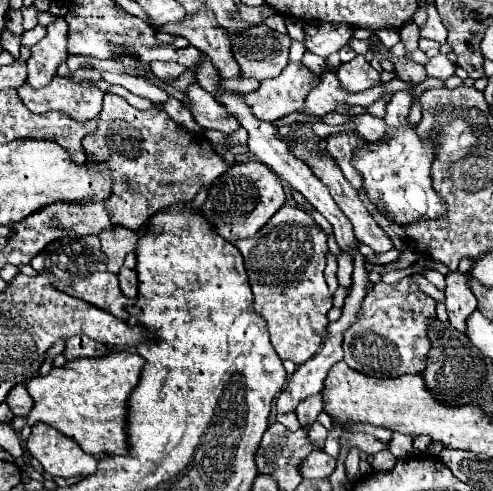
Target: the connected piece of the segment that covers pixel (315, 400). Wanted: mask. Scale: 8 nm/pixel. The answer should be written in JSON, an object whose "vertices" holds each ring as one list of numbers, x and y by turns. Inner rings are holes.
{"vertices":[[313,396,313,398,305,398,305,402,301,402,301,406,297,406,297,418,299,424,303,428,303,432,309,432,311,424,317,420,319,412,321,412,321,396]]}

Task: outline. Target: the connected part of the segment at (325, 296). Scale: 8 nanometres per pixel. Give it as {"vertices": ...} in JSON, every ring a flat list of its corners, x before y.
{"vertices":[[285,204,285,206,281,206,281,210,277,210,277,214,273,214,273,218,255,236,237,240,235,246,239,248,239,252,243,254,243,260,245,260,245,270,247,270,251,290,255,296,255,300,253,300,255,312,267,320,271,344,273,344,277,356,281,360,291,360,295,364,307,362,307,358,315,356,317,350,321,348,325,328,329,324,327,312,333,306,331,304,333,296,323,278,325,254,329,252,327,234,301,208,293,208,293,206]]}

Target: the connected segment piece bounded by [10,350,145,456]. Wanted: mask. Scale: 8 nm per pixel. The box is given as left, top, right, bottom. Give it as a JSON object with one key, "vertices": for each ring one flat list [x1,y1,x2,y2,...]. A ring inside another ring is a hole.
{"vertices":[[127,350,109,352,101,358,69,360,63,368,53,368,47,376,31,378,27,382,35,406,29,416,14,417,10,424,20,432,26,424,33,426,35,422,45,422,75,440,91,456,125,456,129,454,127,404,133,388,139,384,141,366,145,366,145,358]]}

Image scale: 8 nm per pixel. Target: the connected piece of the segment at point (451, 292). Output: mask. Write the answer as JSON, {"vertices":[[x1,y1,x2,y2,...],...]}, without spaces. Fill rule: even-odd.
{"vertices":[[449,272,447,274,447,288,445,288,445,306,449,314,449,322,465,332,465,320,477,308,477,298,469,286,467,272]]}

